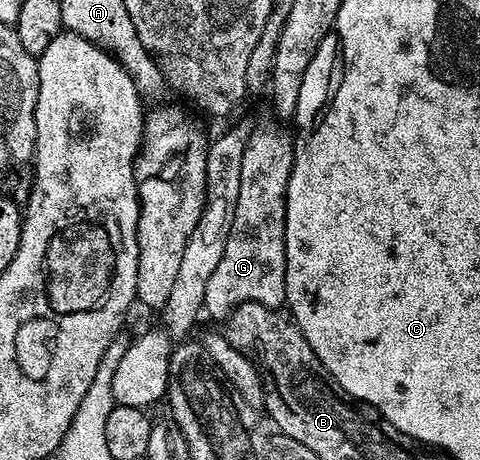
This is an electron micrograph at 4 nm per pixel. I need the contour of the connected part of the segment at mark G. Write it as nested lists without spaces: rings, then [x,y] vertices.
[[[270,121],[264,126],[256,125],[245,144],[245,156],[241,160],[241,193],[237,195],[233,224],[225,240],[225,252],[221,252],[221,261],[205,287],[203,309],[206,317],[225,320],[246,302],[279,308],[287,301],[285,216],[295,143],[292,135],[279,127],[282,125],[278,121]]]

